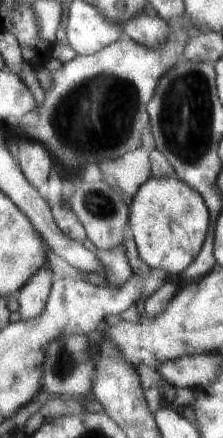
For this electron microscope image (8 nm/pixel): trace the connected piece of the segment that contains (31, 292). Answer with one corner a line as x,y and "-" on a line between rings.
48,265
40,271
27,287
20,291
19,312
21,320
31,321
45,313
55,284
55,271

